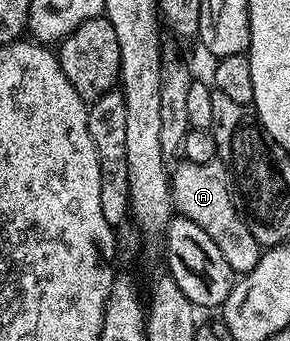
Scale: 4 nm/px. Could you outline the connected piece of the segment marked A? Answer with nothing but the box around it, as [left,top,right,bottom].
[171,159,263,274]

